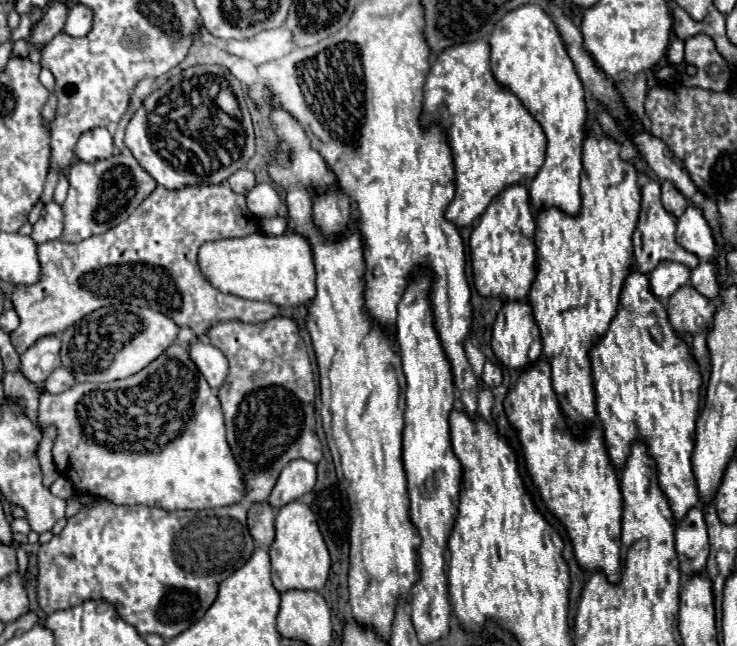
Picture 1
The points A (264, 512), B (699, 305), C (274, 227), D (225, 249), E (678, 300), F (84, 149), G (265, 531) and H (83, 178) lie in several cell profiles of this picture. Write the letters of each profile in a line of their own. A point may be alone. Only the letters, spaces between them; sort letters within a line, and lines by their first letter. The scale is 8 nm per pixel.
A G
B E
C
D
F
H

